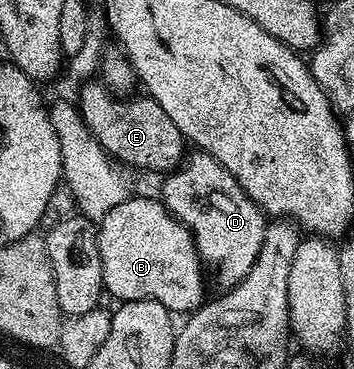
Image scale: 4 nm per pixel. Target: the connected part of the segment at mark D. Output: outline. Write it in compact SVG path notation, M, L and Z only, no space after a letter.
M195 149L192 152L192 155L190 152L183 162L164 178L167 180L163 183L161 201L174 219L189 228L199 258L210 270L211 267L215 270L215 279L220 283L220 288L230 289L246 277L249 269L253 269L257 253L263 244L268 220L264 211L245 193L245 189L241 189L241 185L235 180L233 173L229 173L229 169L225 169L206 151Z

